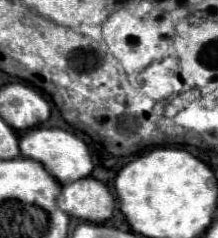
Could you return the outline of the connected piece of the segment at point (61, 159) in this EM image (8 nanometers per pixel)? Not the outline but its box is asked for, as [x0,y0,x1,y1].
[20,128,92,184]

